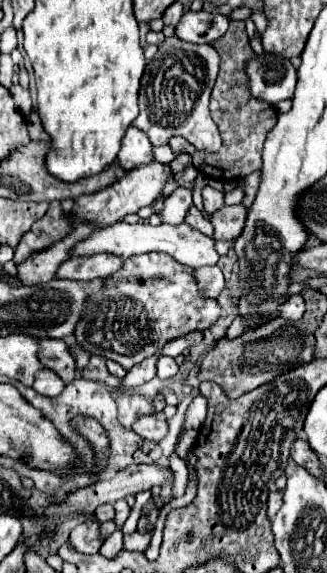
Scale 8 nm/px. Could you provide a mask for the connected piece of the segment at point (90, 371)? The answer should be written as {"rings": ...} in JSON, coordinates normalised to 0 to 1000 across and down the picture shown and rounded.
{"rings":[[[278,620],[278,630],[272,630],[272,637],[248,647],[248,658],[260,658],[260,661],[291,661],[291,665],[315,665],[315,668],[327,668],[339,679],[352,679],[352,675],[364,675],[364,672],[376,668],[370,658],[352,658],[352,654],[339,654],[339,651],[327,647],[321,627],[315,627],[309,620]]]}

